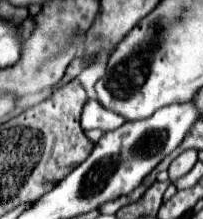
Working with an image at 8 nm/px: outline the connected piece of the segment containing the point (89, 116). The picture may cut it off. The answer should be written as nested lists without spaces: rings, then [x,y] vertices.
[[[89,99],[81,113],[81,127],[83,129],[101,129],[101,131],[113,131],[121,127],[125,119],[109,109],[103,109],[103,105],[97,99]]]

